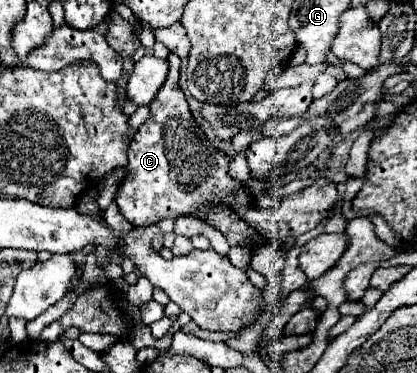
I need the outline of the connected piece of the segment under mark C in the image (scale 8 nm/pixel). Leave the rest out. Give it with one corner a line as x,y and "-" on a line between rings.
170,53
168,63
170,73
150,103
150,117
140,125
128,147
128,177
116,193
120,213
136,227
148,227
166,217
198,217
222,231
230,245
250,249
266,241
284,245
284,241
314,229
338,199
336,183
332,179
318,179
312,187
284,197
274,209
260,209
252,191
228,175
230,157
216,149
196,125
178,85
180,59

